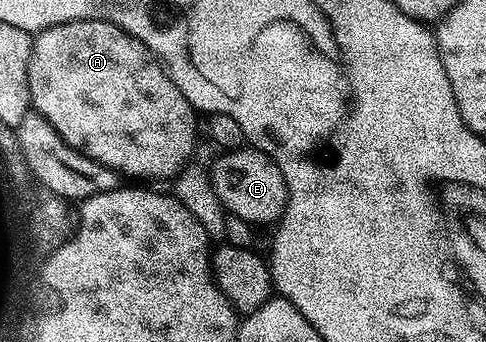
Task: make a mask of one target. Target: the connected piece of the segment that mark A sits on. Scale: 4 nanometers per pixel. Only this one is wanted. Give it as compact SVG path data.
M73 20L72 22L57 24L37 33L33 37L30 57L28 58L28 90L30 91L33 111L41 114L56 130L56 134L60 134L60 138L64 138L64 142L68 142L68 146L72 146L77 152L84 153L88 158L92 158L104 166L113 168L123 177L169 176L169 178L174 178L187 164L191 163L193 156L190 155L194 152L194 139L197 138L198 132L200 136L200 120L193 106L188 102L188 98L184 98L184 94L180 94L180 90L176 90L176 82L172 82L172 78L166 73L165 67L154 53L148 51L144 42L132 38L132 34L120 30L120 26L116 26L112 22Z

